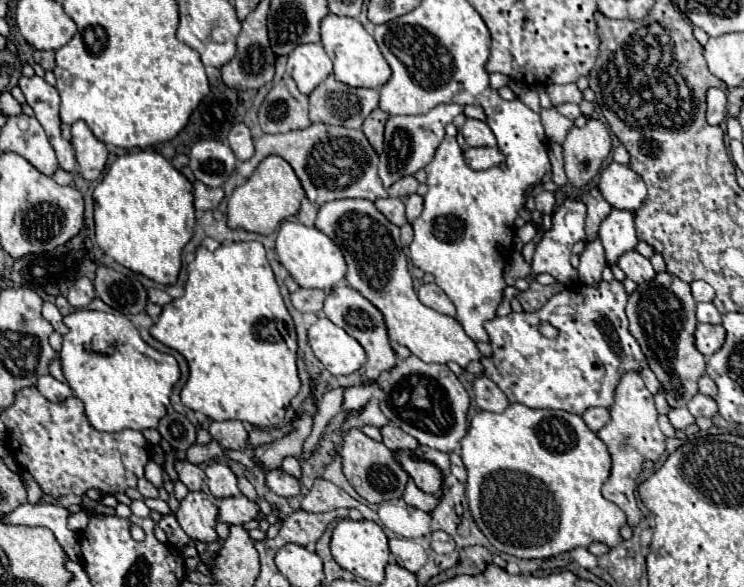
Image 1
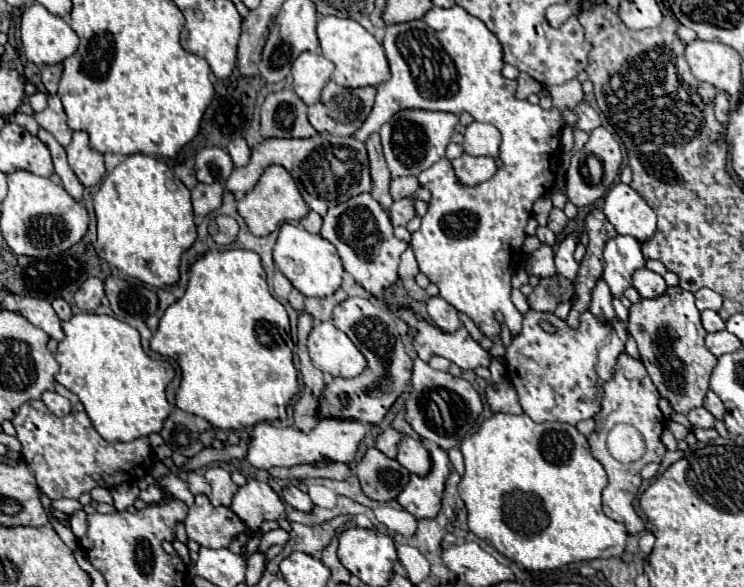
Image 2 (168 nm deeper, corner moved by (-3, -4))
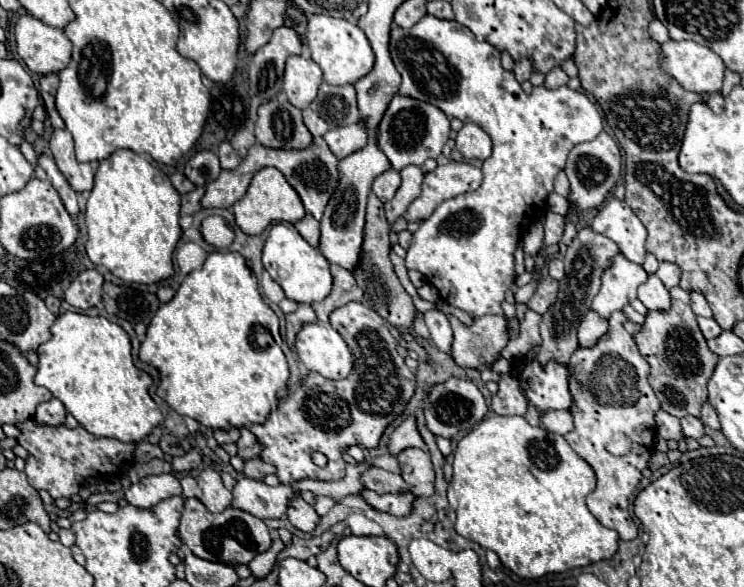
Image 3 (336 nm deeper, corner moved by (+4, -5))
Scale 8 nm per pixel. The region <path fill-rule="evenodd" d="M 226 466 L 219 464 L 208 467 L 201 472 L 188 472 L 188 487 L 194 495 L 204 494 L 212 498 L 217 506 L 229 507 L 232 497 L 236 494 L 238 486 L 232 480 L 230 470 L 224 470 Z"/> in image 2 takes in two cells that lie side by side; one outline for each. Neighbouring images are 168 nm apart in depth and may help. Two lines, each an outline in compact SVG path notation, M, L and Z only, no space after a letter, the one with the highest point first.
M222 464L214 465L202 473L207 482L210 483L212 502L217 506L229 507L229 504L232 503L232 497L239 487L234 484L230 470L227 469L226 472L224 468L226 466Z
M201 471L188 472L187 483L192 494L204 494L206 497L211 498L210 483L207 482L206 478L204 478L203 473Z

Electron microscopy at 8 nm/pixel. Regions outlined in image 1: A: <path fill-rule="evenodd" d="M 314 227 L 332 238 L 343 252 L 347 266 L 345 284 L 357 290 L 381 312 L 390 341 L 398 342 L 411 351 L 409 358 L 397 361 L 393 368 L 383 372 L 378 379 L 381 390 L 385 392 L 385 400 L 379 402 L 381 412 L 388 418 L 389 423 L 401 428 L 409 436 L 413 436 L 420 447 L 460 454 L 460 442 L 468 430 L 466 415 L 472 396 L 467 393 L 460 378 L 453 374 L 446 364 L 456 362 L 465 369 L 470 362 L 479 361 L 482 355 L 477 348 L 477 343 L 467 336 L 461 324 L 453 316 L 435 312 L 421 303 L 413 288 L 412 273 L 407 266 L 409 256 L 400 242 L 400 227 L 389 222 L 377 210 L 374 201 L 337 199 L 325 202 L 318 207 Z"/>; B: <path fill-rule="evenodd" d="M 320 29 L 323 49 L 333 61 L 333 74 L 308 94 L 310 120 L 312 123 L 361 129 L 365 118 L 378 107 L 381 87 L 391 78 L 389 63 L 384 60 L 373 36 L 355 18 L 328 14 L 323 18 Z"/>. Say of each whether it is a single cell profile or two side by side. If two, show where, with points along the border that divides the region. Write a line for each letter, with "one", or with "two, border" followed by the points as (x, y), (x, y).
A: two, border (411, 355), (414, 354), (424, 361), (445, 364)
B: two, border (333, 74), (337, 80), (353, 87), (379, 89)

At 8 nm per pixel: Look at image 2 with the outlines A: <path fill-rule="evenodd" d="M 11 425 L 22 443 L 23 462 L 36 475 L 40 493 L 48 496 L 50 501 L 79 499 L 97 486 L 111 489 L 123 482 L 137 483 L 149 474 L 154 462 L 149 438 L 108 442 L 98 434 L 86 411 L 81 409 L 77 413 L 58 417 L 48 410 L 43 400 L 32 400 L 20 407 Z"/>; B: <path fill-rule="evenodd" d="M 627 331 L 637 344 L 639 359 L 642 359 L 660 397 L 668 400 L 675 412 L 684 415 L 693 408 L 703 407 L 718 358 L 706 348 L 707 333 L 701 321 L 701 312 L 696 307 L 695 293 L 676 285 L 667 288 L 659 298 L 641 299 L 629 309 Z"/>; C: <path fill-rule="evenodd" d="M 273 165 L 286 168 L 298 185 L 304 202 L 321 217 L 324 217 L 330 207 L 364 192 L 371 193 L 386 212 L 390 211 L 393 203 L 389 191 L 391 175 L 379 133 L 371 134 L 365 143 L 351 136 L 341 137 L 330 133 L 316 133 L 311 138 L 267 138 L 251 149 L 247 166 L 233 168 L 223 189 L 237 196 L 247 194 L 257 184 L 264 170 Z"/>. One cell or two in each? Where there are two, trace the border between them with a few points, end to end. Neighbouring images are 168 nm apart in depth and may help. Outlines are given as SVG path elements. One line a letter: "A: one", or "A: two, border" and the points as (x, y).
A: one
B: one
C: two, border (365, 143), (368, 168), (371, 193)

